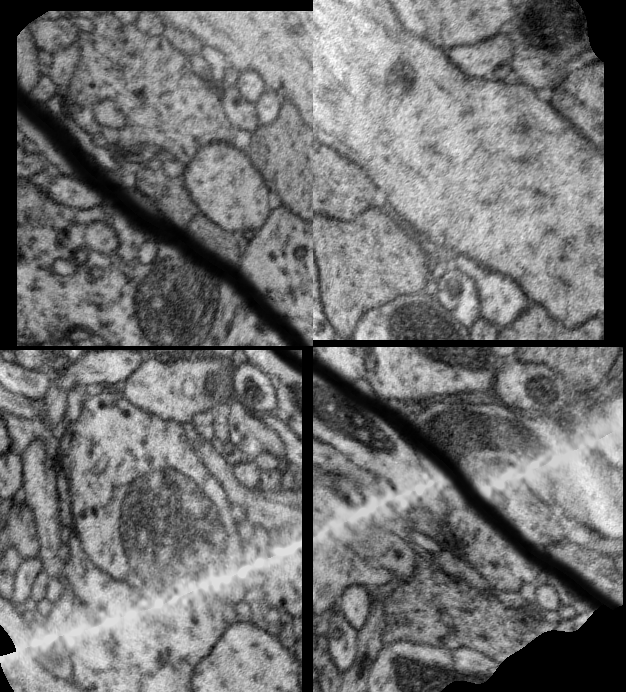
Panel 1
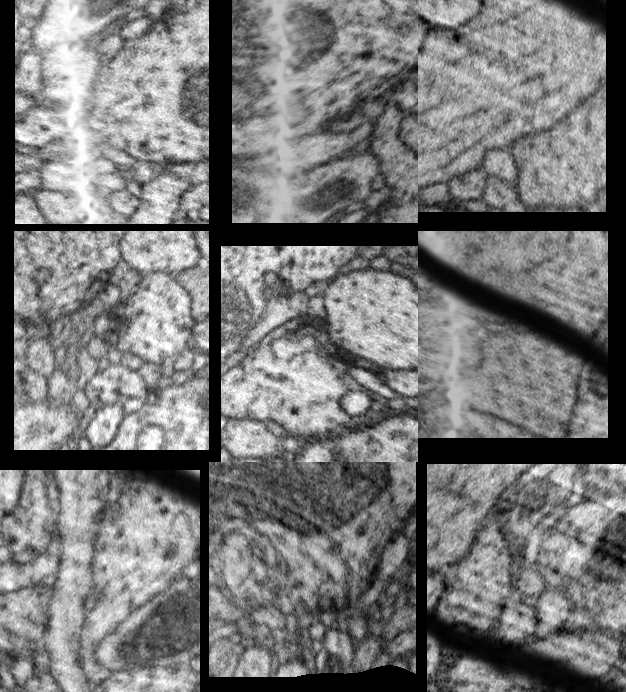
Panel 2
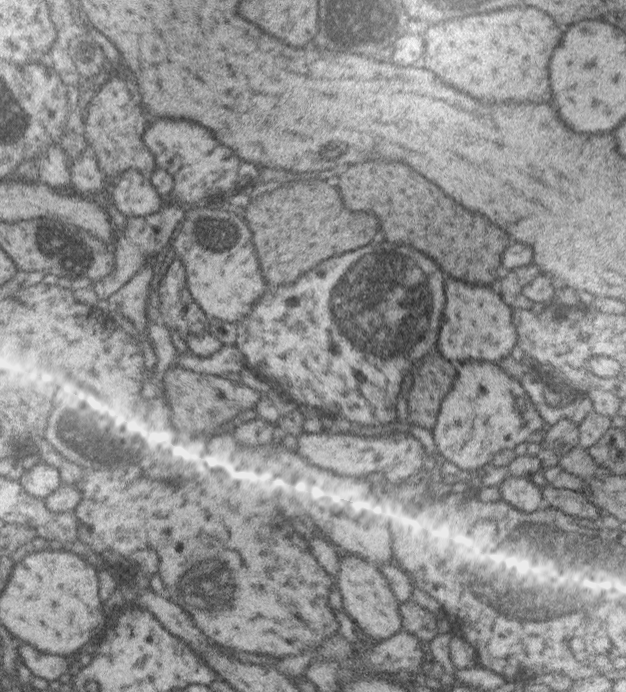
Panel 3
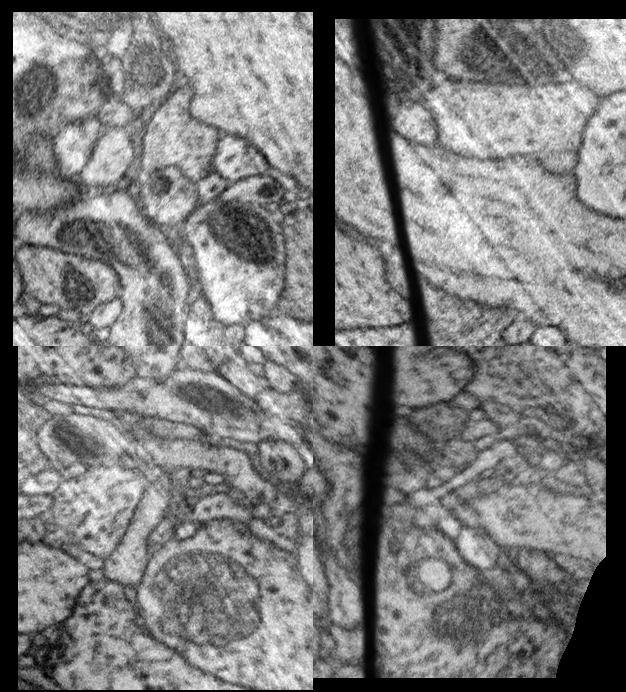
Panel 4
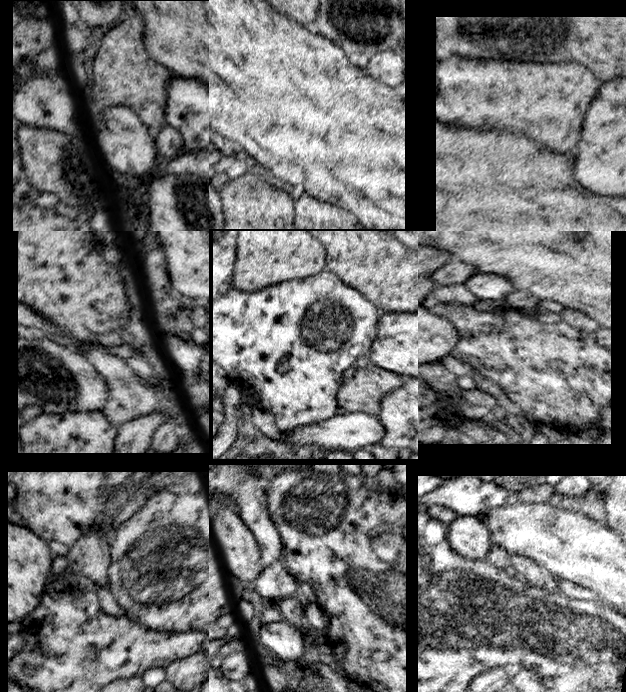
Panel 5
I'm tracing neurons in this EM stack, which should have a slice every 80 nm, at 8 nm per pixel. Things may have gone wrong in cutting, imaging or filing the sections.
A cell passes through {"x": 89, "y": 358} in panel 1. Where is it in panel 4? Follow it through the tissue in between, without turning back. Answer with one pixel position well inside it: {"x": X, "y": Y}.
{"x": 346, "y": 609}

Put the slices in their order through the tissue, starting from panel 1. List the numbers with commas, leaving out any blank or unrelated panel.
1, 4, 5, 2, 3

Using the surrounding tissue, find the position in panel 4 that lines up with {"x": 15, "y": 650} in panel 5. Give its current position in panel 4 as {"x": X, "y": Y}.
{"x": 46, "y": 660}

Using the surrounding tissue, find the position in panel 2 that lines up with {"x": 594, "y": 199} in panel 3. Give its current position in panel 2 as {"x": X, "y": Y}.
{"x": 439, "y": 90}

